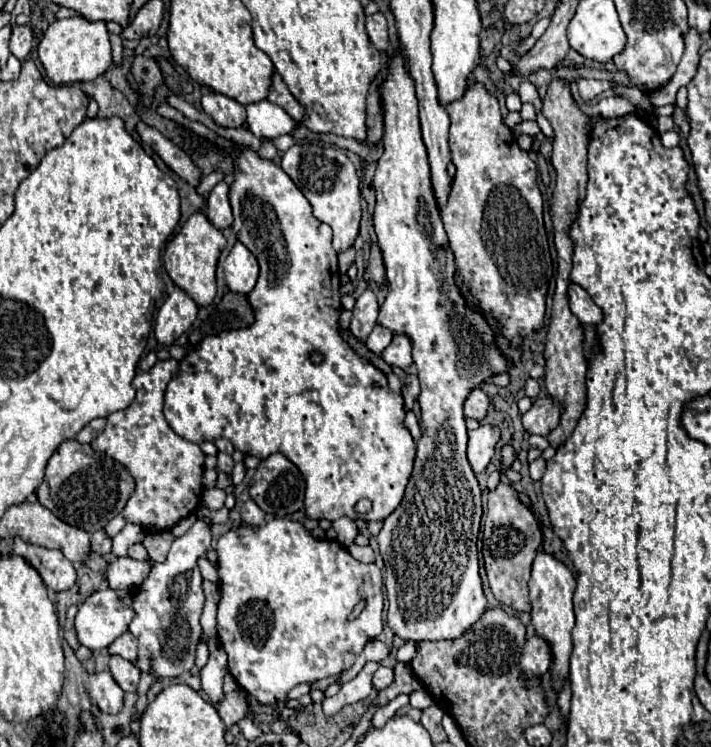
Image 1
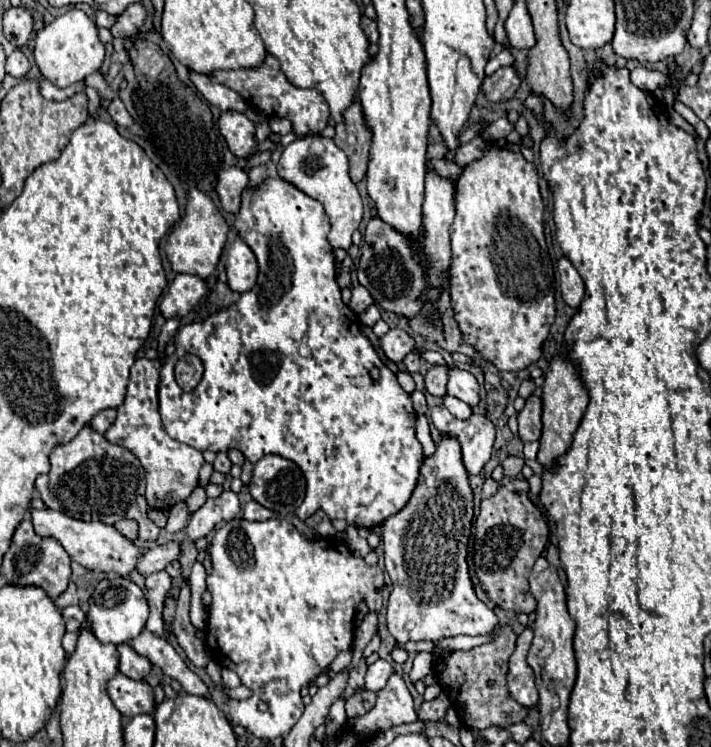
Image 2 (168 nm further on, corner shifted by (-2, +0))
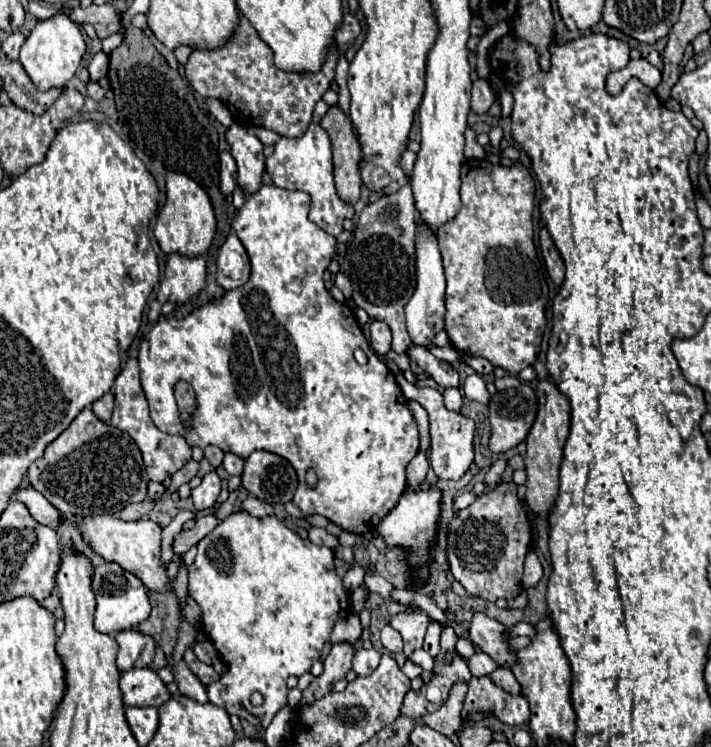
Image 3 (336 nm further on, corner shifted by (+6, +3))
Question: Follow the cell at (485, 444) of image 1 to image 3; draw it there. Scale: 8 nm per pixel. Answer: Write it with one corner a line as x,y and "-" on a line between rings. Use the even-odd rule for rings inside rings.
419,388
417,402
427,410
431,424
431,454
430,466
439,479
459,480
473,462
473,436
475,422
461,412
447,410
443,404
443,394
435,388

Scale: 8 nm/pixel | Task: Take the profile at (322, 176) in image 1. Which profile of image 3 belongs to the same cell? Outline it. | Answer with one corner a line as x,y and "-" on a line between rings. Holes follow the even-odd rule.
311,122
307,132
299,138
281,138
275,144
275,152
267,158
267,174
275,182
275,186
285,190
303,190
311,196
309,220
315,222
321,230
331,236
339,236
343,232
343,220
353,218
355,209
351,204
345,204
333,184
333,162
331,162
331,142
327,132

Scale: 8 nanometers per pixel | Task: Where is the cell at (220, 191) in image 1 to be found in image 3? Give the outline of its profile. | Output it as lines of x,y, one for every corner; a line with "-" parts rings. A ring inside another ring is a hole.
223,150
219,154
219,174
221,174
221,192
229,196
237,186
237,166
229,150

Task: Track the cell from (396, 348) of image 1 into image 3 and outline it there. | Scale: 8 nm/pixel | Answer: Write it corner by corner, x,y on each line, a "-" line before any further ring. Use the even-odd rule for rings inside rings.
379,320
371,322
371,348
381,356
385,356
391,350
391,330

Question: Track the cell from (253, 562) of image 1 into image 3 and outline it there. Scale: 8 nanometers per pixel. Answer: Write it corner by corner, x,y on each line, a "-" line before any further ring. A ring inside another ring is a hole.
245,510
241,512
233,512
231,516
227,516
209,536
205,536
199,544
197,544
197,556
195,556
195,562
189,566
189,596
199,604
201,608
201,630
207,634
207,638
213,642
213,646
217,648
217,652
221,654
223,662
227,664
227,674
223,678
219,678
215,684
209,684
207,686
207,694
209,694
209,700
215,704
215,706
221,706
225,708
229,714
235,714
239,718
245,718
253,724
253,720
257,722
257,726
261,728
267,728
269,722
273,720
273,716
277,714
277,710
281,706
287,704
287,678
289,676
301,676
305,672
311,670
313,662
321,658
321,650
323,650
323,644
329,640
331,636
331,630
335,626
335,622
339,618
345,618
351,613
351,606
349,602
349,594
345,592
343,584
341,584
341,578
335,574
333,570
333,550
327,548
327,546
317,546
313,544
311,540
303,540
299,538
293,530
289,530
283,522
279,522
275,516
265,516
265,518
255,518
251,514
247,514
-
253,692
261,692
263,694
263,704
261,706
253,706
251,704
251,694

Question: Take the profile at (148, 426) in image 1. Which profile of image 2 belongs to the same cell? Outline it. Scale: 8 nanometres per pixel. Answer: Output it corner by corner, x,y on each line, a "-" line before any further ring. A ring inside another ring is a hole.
174,317
166,320
158,338
157,359
137,359
131,367
131,379
127,385
127,397
125,403
117,409
115,423
105,431
105,439
109,443
127,447
143,465
145,469
145,499
151,509
173,509
177,503
183,503
191,491
199,485
199,469
203,467
205,459
201,451
195,451
193,447
179,443
171,439
161,423
159,415
159,367
165,361
165,347
167,342
176,334
180,325
180,319

